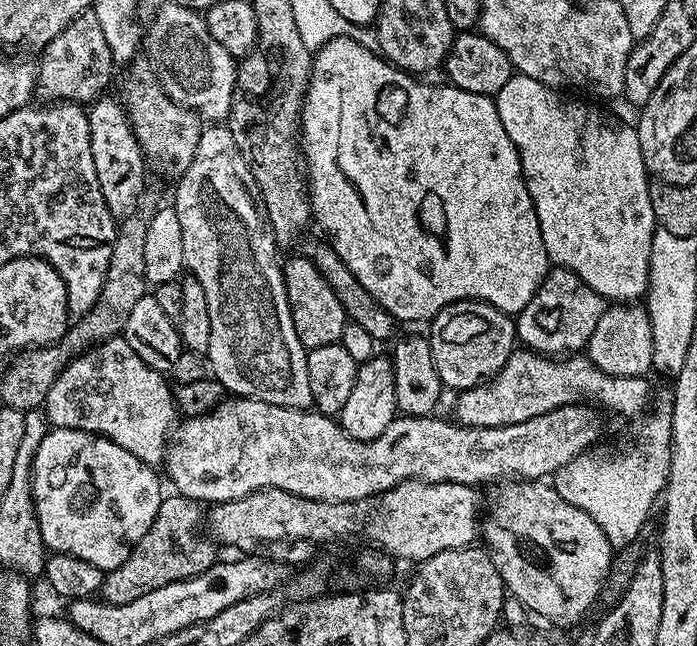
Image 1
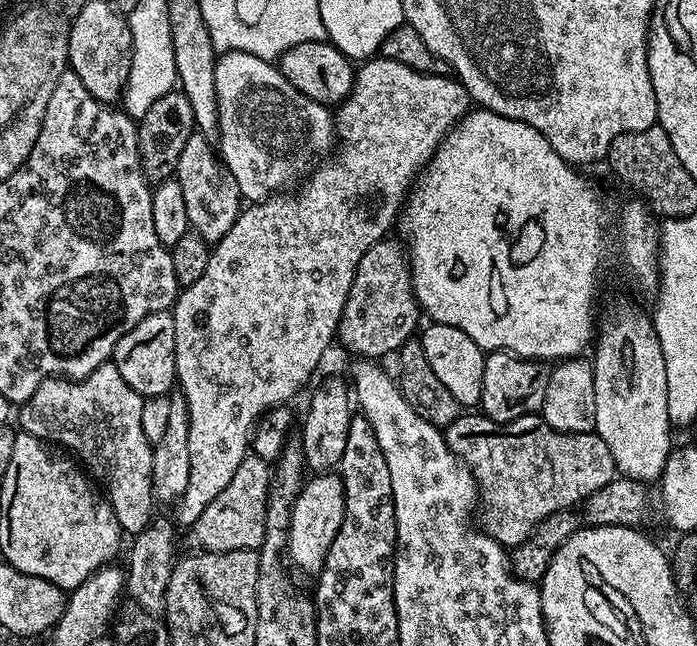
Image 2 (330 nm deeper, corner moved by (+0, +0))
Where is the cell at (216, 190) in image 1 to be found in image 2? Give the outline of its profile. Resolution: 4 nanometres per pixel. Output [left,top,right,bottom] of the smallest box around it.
[175,132,244,242]

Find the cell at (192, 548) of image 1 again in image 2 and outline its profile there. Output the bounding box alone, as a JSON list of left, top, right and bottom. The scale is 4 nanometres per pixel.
[190,454,274,552]

